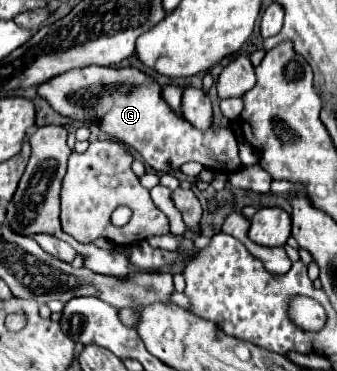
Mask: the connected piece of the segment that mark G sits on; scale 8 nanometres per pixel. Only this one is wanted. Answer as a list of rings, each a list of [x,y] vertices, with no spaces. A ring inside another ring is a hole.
[[[135,67],[73,69],[39,85],[39,95],[61,115],[87,125],[99,125],[103,133],[135,149],[157,173],[173,173],[187,161],[197,161],[205,169],[219,173],[235,173],[243,169],[231,127],[211,125],[211,129],[195,129],[165,103],[161,85]]]

